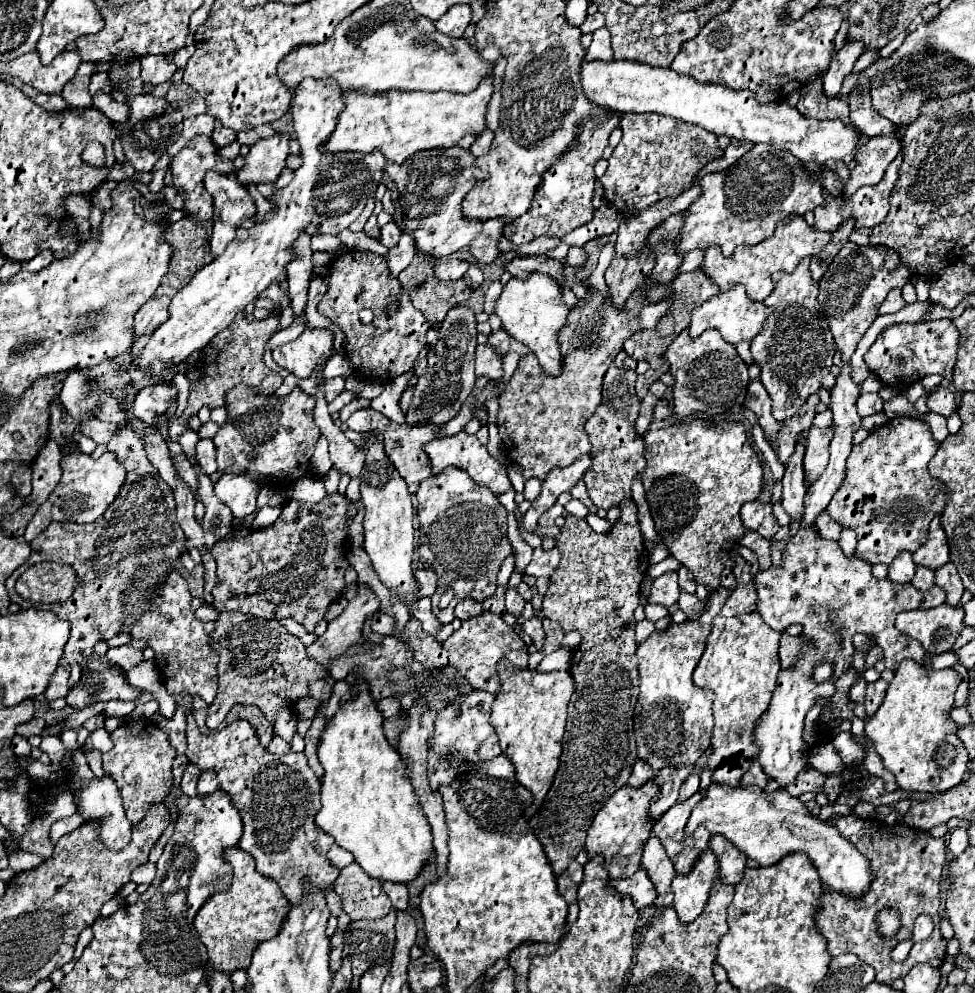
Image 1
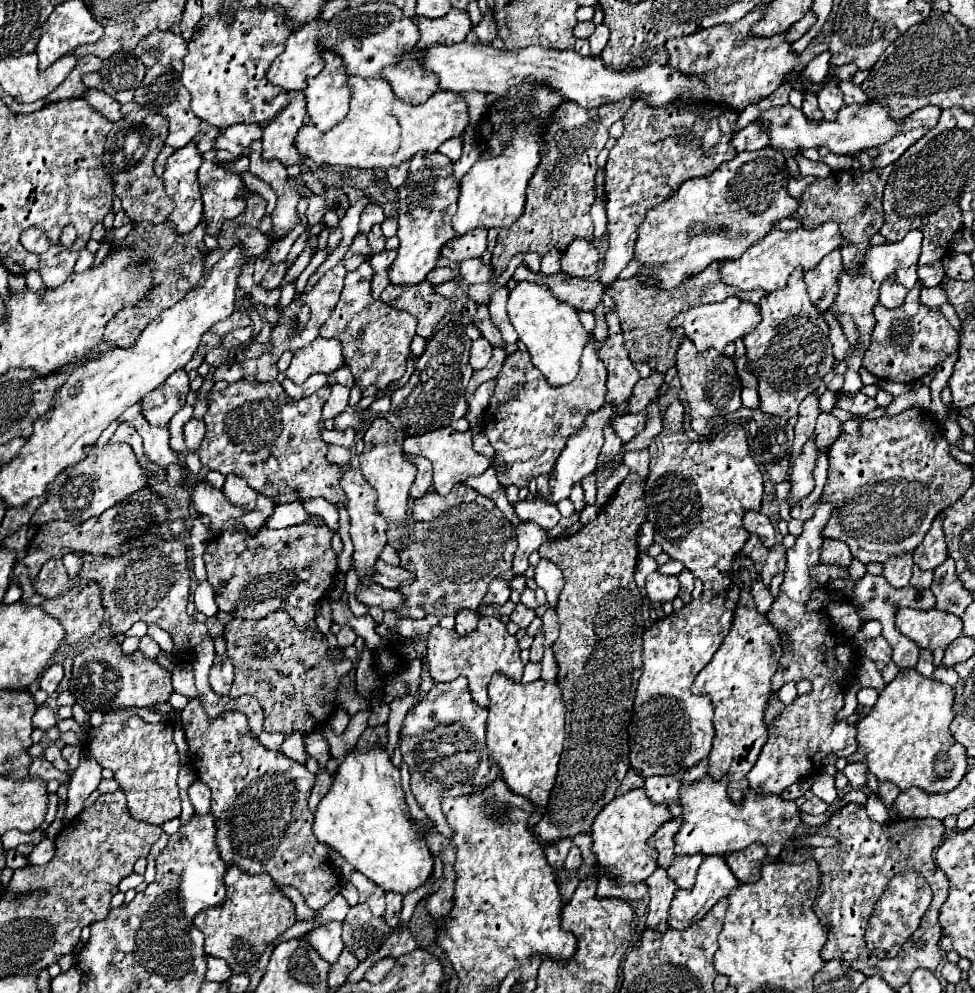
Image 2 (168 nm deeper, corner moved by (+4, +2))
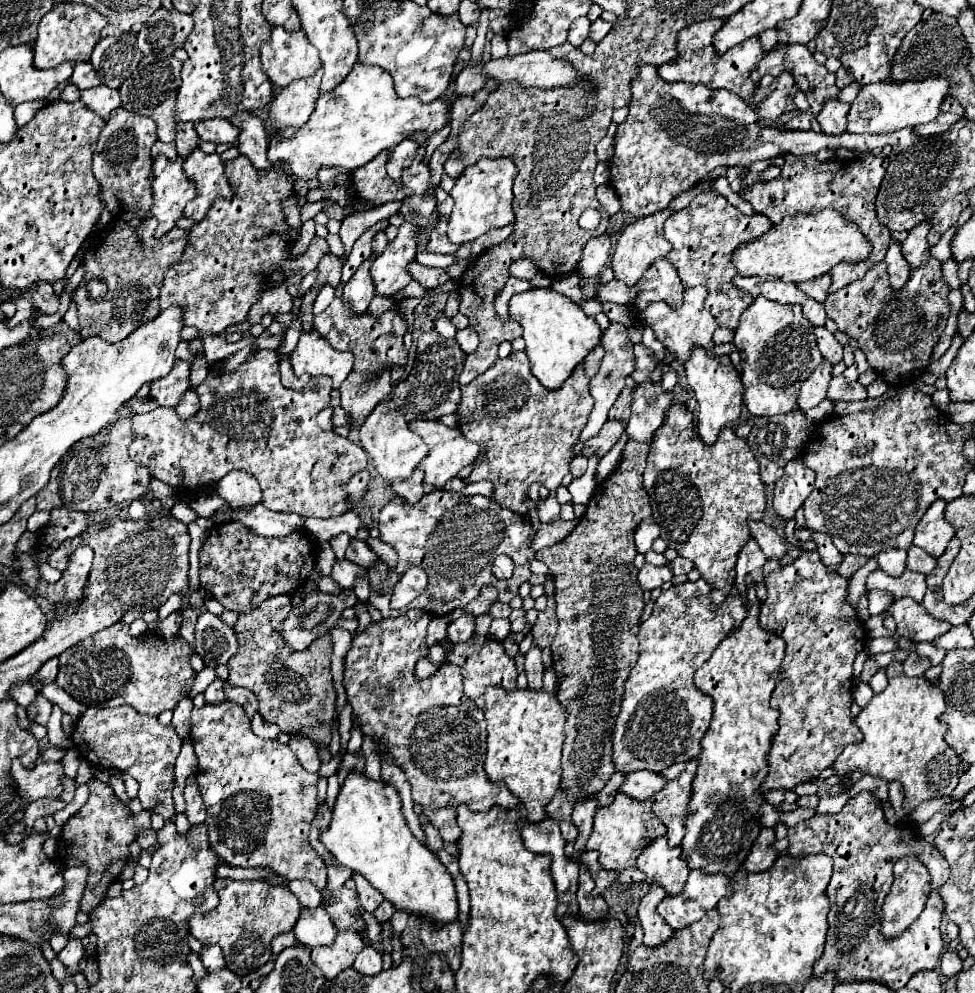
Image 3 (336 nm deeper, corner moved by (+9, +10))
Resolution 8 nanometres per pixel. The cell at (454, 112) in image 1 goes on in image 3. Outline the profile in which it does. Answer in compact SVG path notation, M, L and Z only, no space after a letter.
M356 63L332 97L318 97L308 123L292 139L270 141L268 159L290 163L292 173L298 179L316 177L316 171L322 165L354 171L374 159L380 151L392 153L400 141L410 139L416 133L426 133L426 143L428 137L446 127L448 121L450 103L444 99L432 103L422 103L416 97L400 99L394 93L388 71Z

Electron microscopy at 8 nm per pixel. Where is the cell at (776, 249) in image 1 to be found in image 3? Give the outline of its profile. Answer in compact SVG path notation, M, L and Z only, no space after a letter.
M822 209L812 215L786 217L780 225L772 225L762 237L748 241L736 249L732 261L742 277L780 277L782 281L799 283L828 273L840 261L862 261L872 245L856 225L844 221L834 209Z

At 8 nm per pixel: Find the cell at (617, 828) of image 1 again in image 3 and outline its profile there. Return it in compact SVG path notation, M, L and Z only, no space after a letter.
M616 793L614 801L606 807L598 807L594 815L594 831L586 843L586 851L598 851L600 865L604 869L612 871L624 871L628 867L636 865L636 857L640 855L640 849L648 845L648 841L664 835L666 829L658 821L658 817L652 813L652 801L638 801L634 797L628 797L626 793Z

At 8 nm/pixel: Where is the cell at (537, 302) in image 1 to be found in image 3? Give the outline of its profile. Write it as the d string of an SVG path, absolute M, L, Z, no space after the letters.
M552 287L514 293L510 299L510 317L522 325L522 337L526 341L532 373L548 389L560 387L602 337L598 323L588 317L572 299L556 293Z

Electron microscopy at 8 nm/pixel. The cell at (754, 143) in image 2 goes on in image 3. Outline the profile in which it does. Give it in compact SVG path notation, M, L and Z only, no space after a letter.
M782 73L778 77L778 85L776 85L776 91L772 91L758 107L756 107L756 113L762 121L758 121L760 125L772 125L774 121L780 119L780 115L784 113L786 109L786 99L790 95L790 89L794 87L794 81L792 77L788 77L788 73Z

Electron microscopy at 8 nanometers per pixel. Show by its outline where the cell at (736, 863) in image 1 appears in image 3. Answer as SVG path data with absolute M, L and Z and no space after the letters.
M762 829L758 839L754 841L750 853L746 855L742 869L750 871L750 873L770 869L778 857L778 853L772 849L772 843L774 843L774 829Z

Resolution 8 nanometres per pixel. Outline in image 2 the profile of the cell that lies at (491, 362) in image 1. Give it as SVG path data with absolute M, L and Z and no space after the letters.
M477 339L471 345L471 367L473 369L483 369L491 359L491 343L487 339Z

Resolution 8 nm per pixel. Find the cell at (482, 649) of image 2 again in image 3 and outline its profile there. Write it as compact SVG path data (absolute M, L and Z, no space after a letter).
M474 633L468 641L464 643L450 643L450 641L440 641L438 645L444 647L446 651L446 661L452 663L452 665L458 665L464 669L464 693L466 697L470 697L480 709L484 709L484 691L488 685L502 685L504 689L516 689L516 677L518 677L518 671L516 671L516 665L514 665L514 659L506 653L506 649L500 645L500 641L494 641L494 639L488 639L480 633Z

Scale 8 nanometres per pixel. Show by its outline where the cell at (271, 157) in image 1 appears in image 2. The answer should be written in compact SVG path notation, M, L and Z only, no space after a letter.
M295 93L287 107L277 113L277 117L263 129L263 157L279 159L283 165L303 165L303 157L293 147L293 137L303 125L305 113L305 93Z

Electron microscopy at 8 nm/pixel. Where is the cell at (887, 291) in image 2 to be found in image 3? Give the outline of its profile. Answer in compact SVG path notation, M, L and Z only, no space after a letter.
M890 241L890 247L886 251L884 263L888 265L888 275L890 275L890 287L892 289L902 289L904 283L910 277L910 265L904 261L900 253L900 243Z

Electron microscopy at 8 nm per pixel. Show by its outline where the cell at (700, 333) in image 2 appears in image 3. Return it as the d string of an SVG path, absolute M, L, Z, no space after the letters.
M698 285L692 289L686 289L684 293L684 303L678 309L670 309L666 303L650 303L646 307L646 313L642 315L642 323L652 327L656 337L662 341L662 345L670 351L676 353L676 367L682 365L688 357L690 357L690 349L692 347L704 347L706 351L710 351L714 347L712 343L712 335L718 329L718 321L714 315L710 315L708 311L704 311L704 297L706 297L708 289Z

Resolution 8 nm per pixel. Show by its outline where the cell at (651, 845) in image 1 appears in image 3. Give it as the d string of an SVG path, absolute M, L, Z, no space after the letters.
M650 883L650 889L642 897L640 907L638 907L638 919L644 929L644 945L648 945L648 947L656 947L656 945L664 943L674 933L656 911L656 907L664 899L664 895L666 895L666 891L658 883Z

